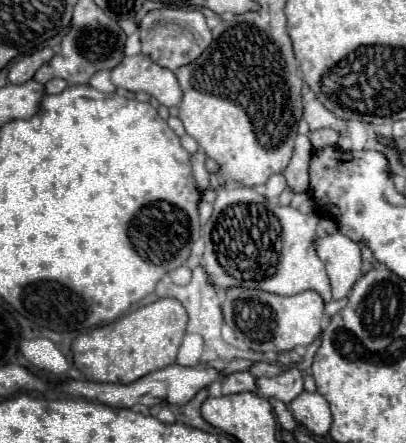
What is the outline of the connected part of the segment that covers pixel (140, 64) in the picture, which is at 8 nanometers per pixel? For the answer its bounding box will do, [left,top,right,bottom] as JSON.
[112,54,182,106]

